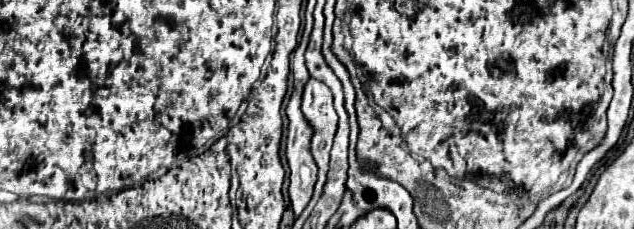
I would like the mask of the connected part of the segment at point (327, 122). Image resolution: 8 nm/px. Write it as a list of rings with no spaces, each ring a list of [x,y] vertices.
[[[308,80],[304,86],[300,110],[314,130],[312,140],[310,140],[310,152],[318,166],[318,182],[316,182],[314,198],[312,198],[312,204],[316,204],[316,200],[322,192],[322,186],[324,186],[328,156],[330,156],[330,148],[332,148],[336,124],[338,124],[338,116],[332,106],[330,88],[326,88],[326,84],[322,84],[318,80]]]

